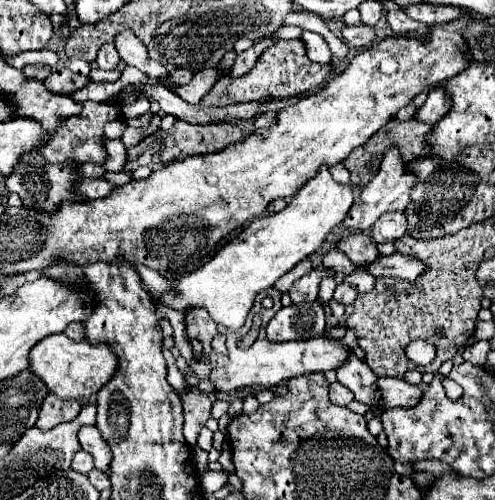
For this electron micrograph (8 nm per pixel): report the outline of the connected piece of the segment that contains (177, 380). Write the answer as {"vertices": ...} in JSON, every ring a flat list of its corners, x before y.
{"vertices":[[163,348,163,354,165,354,165,362,167,362,167,382,169,382,175,390,183,390,183,388,185,388,185,380,183,380,183,376,181,376,179,368,175,366,173,354,171,354,167,348]]}

